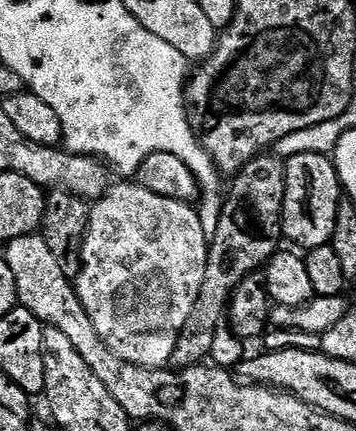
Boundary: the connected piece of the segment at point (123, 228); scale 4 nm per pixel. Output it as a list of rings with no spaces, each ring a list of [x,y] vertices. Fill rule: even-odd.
[[[131,183],[131,185],[111,184],[110,188],[93,202],[86,236],[83,237],[80,246],[82,270],[78,273],[78,281],[76,277],[76,290],[88,319],[92,319],[92,327],[96,327],[99,339],[125,364],[137,365],[139,369],[160,369],[169,366],[172,351],[176,351],[176,343],[180,331],[184,327],[184,322],[188,319],[188,315],[192,315],[192,307],[196,307],[196,295],[200,295],[200,287],[204,283],[204,271],[208,263],[210,246],[208,244],[207,226],[206,229],[202,226],[202,221],[198,218],[198,213],[193,209],[194,207],[193,204],[184,201],[168,199],[164,195],[156,195],[137,183]]]

